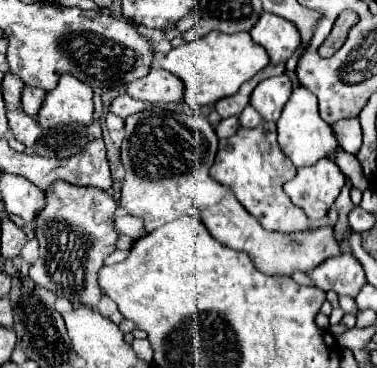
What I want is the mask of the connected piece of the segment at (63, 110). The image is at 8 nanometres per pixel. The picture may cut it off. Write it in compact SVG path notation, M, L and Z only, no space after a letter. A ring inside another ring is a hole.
M64 74L58 86L48 92L40 112L38 124L50 128L54 124L92 124L94 120L94 94L92 88L72 74Z

